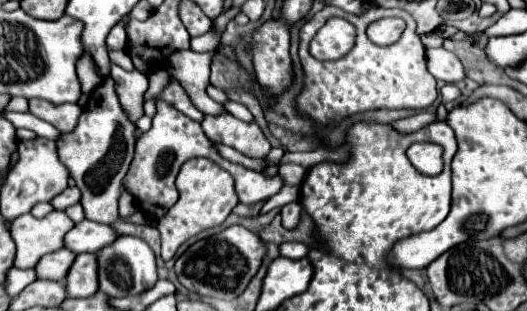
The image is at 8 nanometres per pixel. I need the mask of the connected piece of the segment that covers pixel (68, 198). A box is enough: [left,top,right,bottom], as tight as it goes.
[50,186,80,210]

